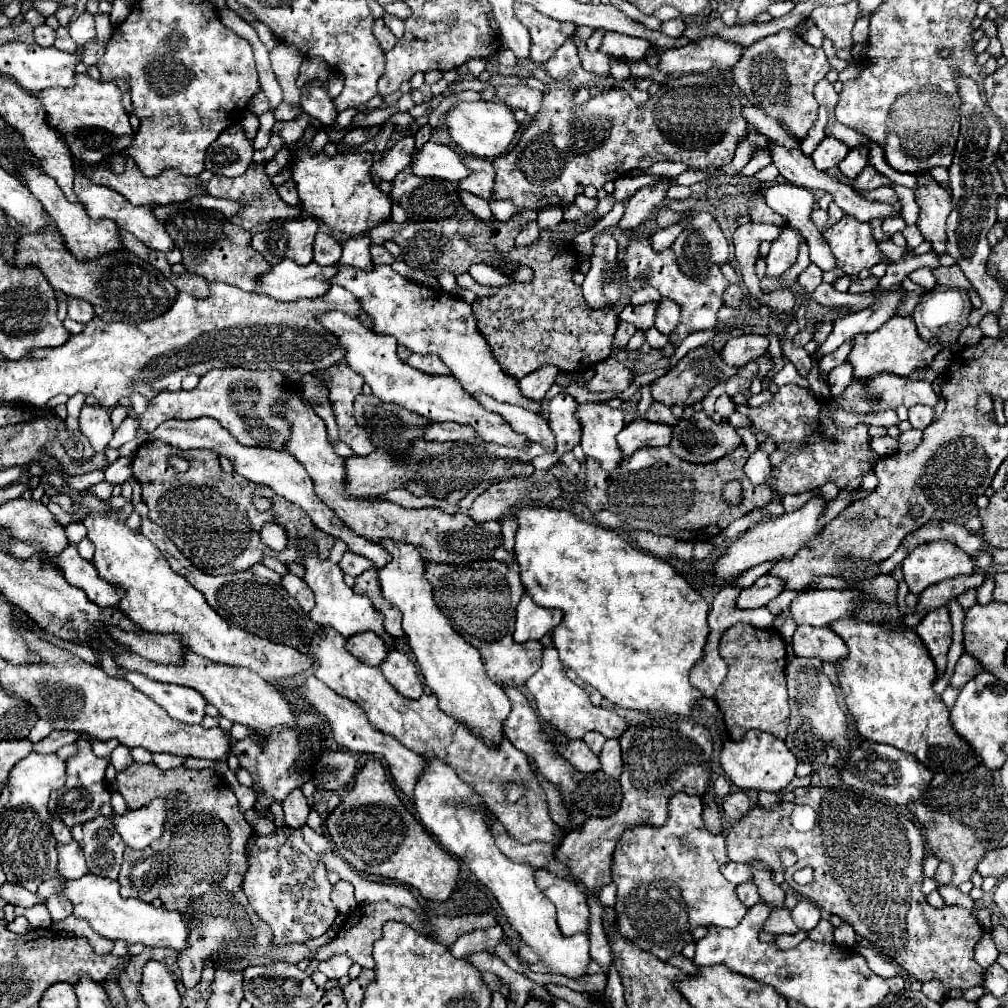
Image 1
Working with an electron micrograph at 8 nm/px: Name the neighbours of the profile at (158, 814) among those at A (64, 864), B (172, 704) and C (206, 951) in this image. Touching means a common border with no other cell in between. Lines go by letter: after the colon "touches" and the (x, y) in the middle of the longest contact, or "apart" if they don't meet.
A: apart
B: apart
C: touches (164, 822)

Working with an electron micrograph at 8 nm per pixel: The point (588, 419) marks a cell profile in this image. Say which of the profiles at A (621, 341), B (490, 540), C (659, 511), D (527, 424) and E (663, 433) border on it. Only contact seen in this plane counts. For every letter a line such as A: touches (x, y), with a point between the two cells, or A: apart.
A: apart
B: apart
C: touches (601, 466)
D: apart
E: touches (617, 441)

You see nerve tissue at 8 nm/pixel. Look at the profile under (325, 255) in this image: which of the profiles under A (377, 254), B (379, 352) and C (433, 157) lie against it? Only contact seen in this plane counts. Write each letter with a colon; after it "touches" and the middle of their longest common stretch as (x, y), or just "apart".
A: apart
B: apart
C: apart

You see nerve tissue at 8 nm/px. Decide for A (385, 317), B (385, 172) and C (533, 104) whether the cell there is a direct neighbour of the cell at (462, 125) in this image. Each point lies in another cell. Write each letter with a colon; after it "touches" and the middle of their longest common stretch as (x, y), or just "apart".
A: apart
B: apart
C: touches (506, 103)

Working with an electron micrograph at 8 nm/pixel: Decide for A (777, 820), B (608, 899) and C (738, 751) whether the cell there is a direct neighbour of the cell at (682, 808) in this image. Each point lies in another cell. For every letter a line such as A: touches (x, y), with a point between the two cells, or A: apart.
A: touches (726, 847)
B: touches (616, 893)
C: apart

